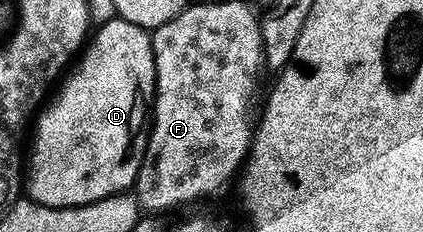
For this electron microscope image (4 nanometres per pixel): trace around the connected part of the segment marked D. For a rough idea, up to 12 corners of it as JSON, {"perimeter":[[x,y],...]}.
{"perimeter":[[100,22],[38,112],[25,195],[124,194],[147,152],[151,35]]}

